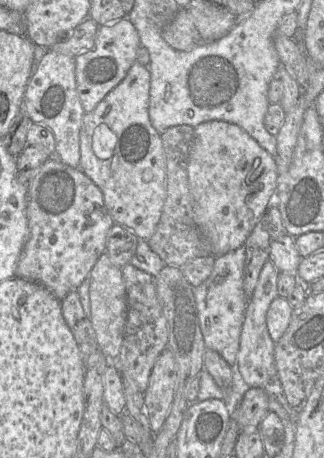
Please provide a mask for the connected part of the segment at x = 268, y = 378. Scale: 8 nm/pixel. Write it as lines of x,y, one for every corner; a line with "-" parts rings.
270,259
265,262
255,290
246,306
237,362
234,365
237,366
243,380
249,387
259,387
266,392
269,400
269,411
276,413
279,417
284,417
286,411
295,409
288,404
283,392
274,357
275,342
271,339
266,321
268,308
271,302
278,297
277,281
279,274
279,270

